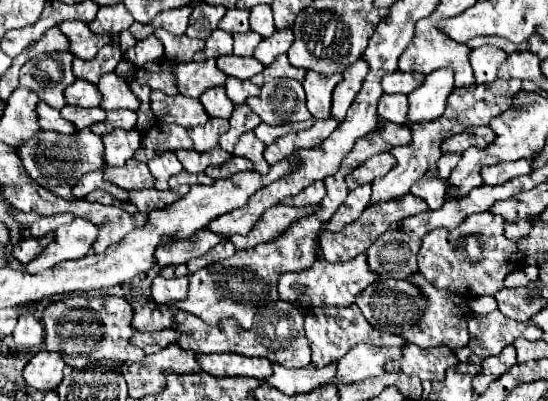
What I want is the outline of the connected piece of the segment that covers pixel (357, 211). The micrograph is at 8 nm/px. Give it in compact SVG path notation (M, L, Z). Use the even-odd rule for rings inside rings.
M358 186L358 188L354 188L348 194L346 202L342 204L342 208L338 208L338 212L326 224L322 224L320 234L326 232L326 230L328 232L342 232L342 228L346 224L354 222L362 214L362 210L366 208L368 200L370 200L370 186Z

